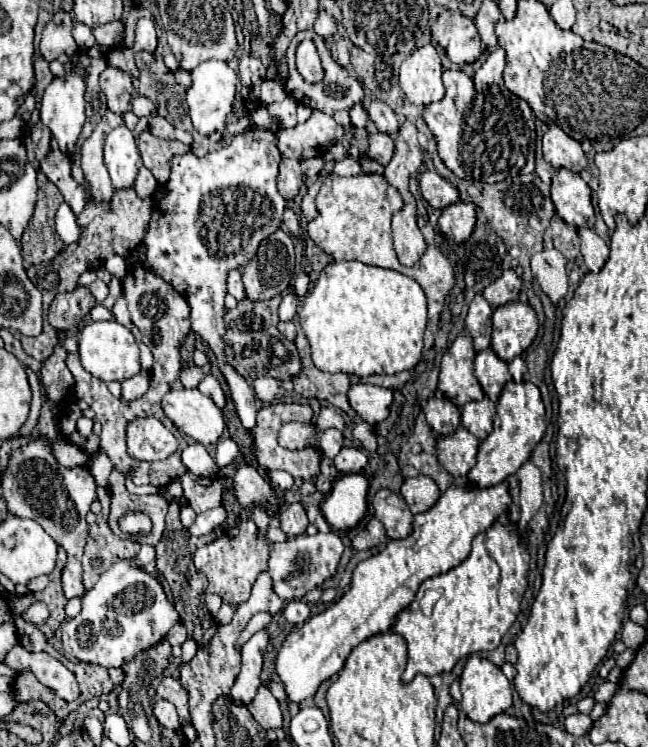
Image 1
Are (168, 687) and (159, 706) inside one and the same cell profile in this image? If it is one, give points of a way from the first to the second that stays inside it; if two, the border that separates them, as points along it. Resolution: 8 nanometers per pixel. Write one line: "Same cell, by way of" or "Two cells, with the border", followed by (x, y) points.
Two cells, with the border (160, 698), (171, 701), (176, 706), (182, 727)

